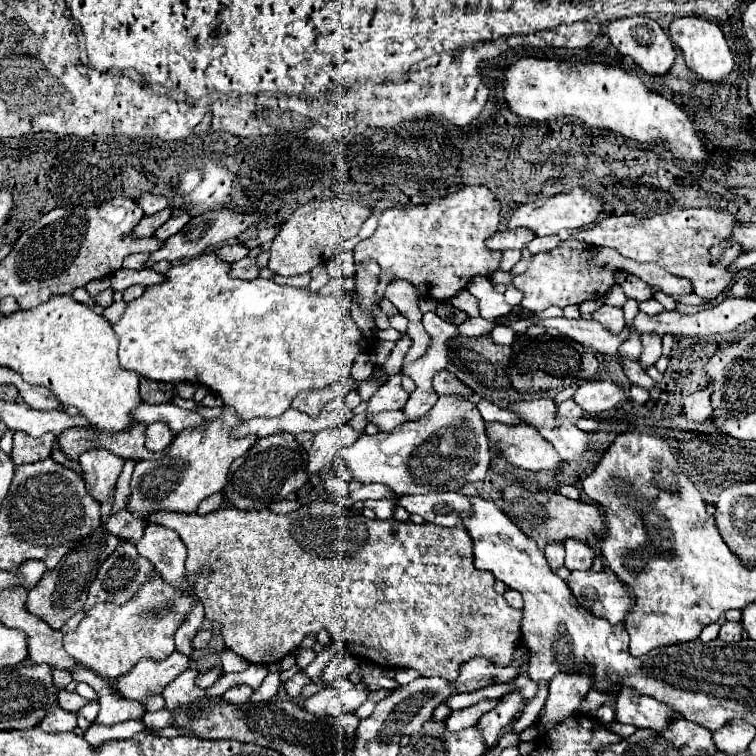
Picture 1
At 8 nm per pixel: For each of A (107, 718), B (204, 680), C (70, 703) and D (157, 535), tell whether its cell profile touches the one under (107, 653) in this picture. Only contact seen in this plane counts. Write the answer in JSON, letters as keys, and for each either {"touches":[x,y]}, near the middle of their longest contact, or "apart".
{"A":{"touches":[96,672]},"B":"apart","C":"apart","D":{"touches":[166,582]}}

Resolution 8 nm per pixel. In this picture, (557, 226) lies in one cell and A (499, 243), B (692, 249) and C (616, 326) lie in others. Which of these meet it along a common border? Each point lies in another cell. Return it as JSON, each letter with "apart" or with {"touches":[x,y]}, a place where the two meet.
{"A":{"touches":[520,228]},"B":{"touches":[579,228]},"C":"apart"}

